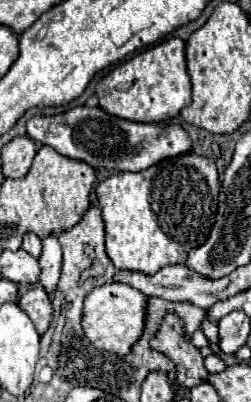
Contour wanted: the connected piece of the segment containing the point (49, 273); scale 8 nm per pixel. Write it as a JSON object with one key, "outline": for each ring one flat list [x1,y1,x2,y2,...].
{"outline":[[56,234,42,240,42,256,40,256,40,284,48,294,54,292,58,278,60,278,60,266,62,266,62,248,58,244]]}

